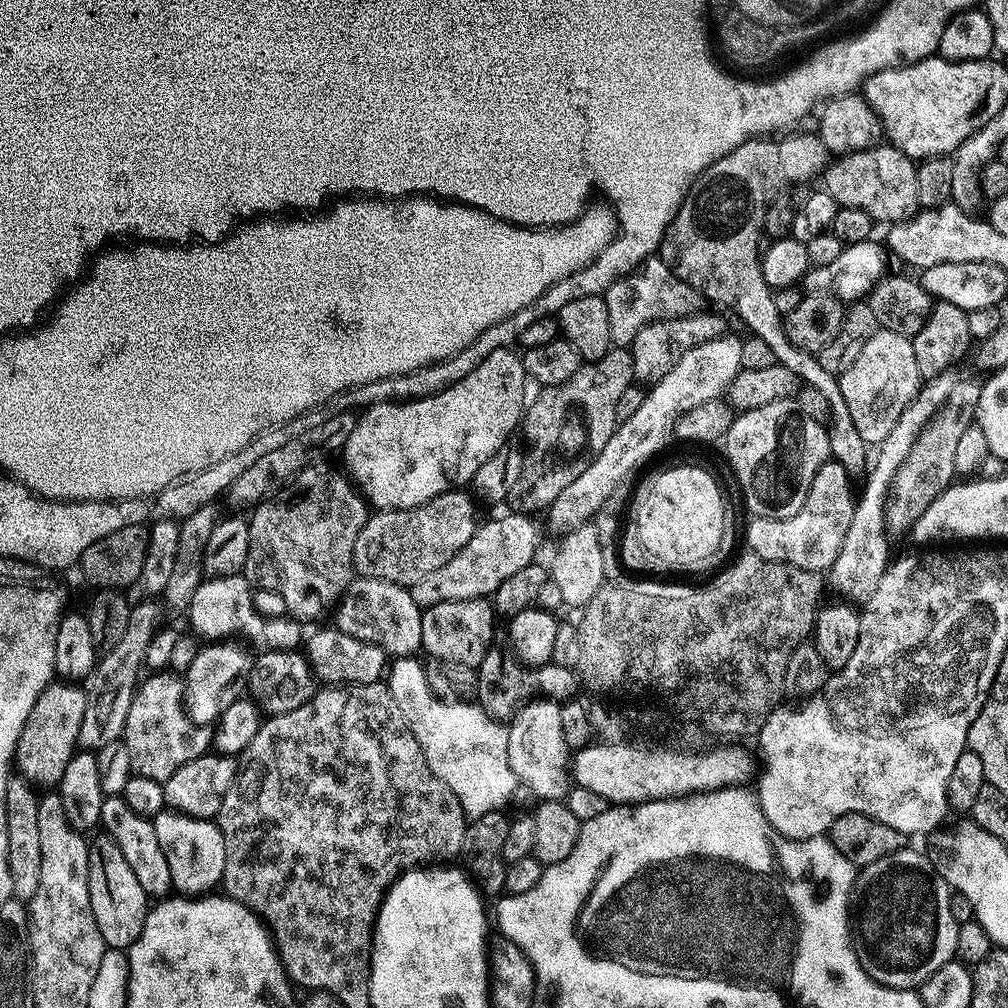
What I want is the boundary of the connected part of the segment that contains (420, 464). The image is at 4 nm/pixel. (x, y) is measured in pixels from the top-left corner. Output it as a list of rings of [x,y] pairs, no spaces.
[[[496,348],[486,353],[461,380],[454,381],[449,388],[441,387],[438,394],[410,398],[405,404],[373,403],[372,408],[363,409],[364,417],[357,419],[344,441],[343,467],[357,489],[376,488],[375,507],[380,510],[417,508],[443,492],[463,489],[471,485],[478,466],[494,458],[497,450],[509,443],[508,435],[521,427],[526,411],[524,384],[523,359],[508,348]]]

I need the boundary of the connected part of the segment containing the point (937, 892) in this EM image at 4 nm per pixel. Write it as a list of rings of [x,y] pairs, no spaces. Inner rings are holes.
[[[901,850],[886,858],[878,858],[878,862],[859,869],[854,885],[854,915],[850,927],[856,957],[875,984],[916,990],[926,978],[930,978],[930,974],[956,956],[960,925],[950,914],[952,892],[948,884],[939,876],[923,851],[908,851]]]

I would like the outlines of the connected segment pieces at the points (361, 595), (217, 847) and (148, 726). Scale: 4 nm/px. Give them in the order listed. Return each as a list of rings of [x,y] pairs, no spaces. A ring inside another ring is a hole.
[[[361,576],[353,579],[339,597],[334,624],[340,631],[354,638],[364,640],[367,644],[377,644],[389,657],[408,658],[421,651],[421,611],[420,605],[414,602],[411,591],[405,585]]]
[[[161,810],[155,814],[152,825],[158,834],[162,854],[166,854],[172,886],[177,893],[188,898],[196,898],[201,894],[211,893],[215,889],[212,887],[215,884],[217,887],[223,881],[226,842],[220,833],[219,823],[185,816],[184,813],[175,810]]]
[[[163,670],[148,674],[148,677],[145,675],[139,681],[125,714],[122,739],[130,753],[130,766],[136,764],[140,774],[144,772],[142,779],[163,782],[178,770],[178,766],[186,766],[186,762],[205,755],[209,751],[210,740],[204,737],[204,732],[205,729],[195,724],[184,710],[184,682],[179,675]],[[136,732],[152,732],[152,736],[160,732],[160,736],[172,736],[172,740],[168,740],[168,744],[172,744],[172,764],[168,764],[168,748],[160,748],[160,744],[156,744],[156,748],[148,748],[148,752],[140,752],[140,764],[136,764],[136,752],[132,752],[132,736],[136,736]],[[160,760],[164,760],[164,764],[160,764]],[[148,768],[152,768],[152,772],[148,772]]]

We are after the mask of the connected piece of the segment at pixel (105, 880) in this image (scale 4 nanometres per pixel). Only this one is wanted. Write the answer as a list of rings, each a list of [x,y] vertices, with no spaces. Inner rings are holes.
[[[93,835],[88,846],[90,902],[96,911],[96,921],[105,945],[109,949],[127,950],[142,934],[150,898],[146,890],[142,890],[142,885],[134,875],[134,870],[130,870],[126,858],[122,858],[122,850],[118,850],[118,846],[108,835],[99,835]]]

